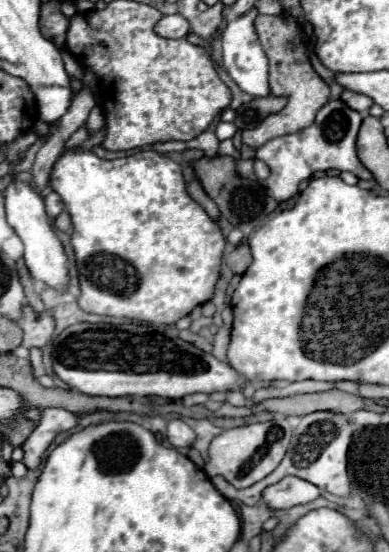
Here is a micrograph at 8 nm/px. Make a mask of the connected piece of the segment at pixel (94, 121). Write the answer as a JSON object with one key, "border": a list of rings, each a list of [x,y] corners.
{"border":[[[95,105],[95,107],[91,109],[91,113],[89,113],[87,127],[89,127],[89,131],[91,131],[91,133],[95,133],[95,131],[99,131],[103,125],[105,125],[105,115],[103,115],[103,109],[101,109],[101,105]]]}

